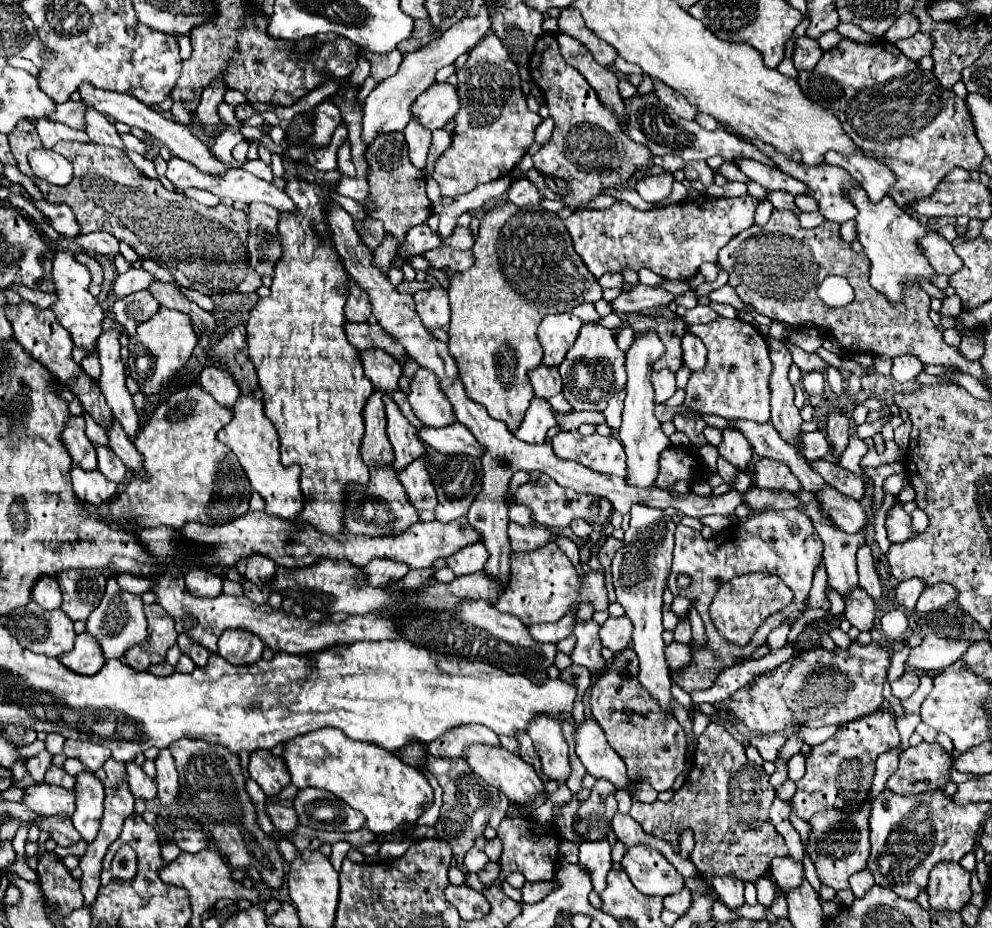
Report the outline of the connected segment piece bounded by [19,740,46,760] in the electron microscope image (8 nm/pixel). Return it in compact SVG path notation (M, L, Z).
M36 740L28 746L23 746L19 753L22 756L25 756L25 759L28 760L33 756L36 756L40 751L46 750L46 745L44 741Z

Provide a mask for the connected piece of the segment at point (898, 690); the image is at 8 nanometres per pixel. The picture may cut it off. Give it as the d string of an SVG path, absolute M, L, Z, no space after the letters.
M905 670L905 674L901 678L897 678L895 682L891 682L891 688L893 688L893 696L899 698L899 700L905 700L909 698L919 686L919 676L911 670Z

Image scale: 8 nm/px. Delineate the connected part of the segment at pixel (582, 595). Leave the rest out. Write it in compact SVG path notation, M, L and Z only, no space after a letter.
M547 544L529 552L511 554L511 582L509 590L497 600L495 608L517 616L527 626L539 622L557 622L573 608L581 604L591 604L595 612L607 610L607 590L601 572L587 572L579 576L567 554L559 550L557 544Z

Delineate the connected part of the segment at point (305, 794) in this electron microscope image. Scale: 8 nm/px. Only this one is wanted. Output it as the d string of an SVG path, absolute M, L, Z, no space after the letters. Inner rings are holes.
M319 788L299 790L293 804L301 826L329 832L353 832L365 826L365 816L361 812Z

